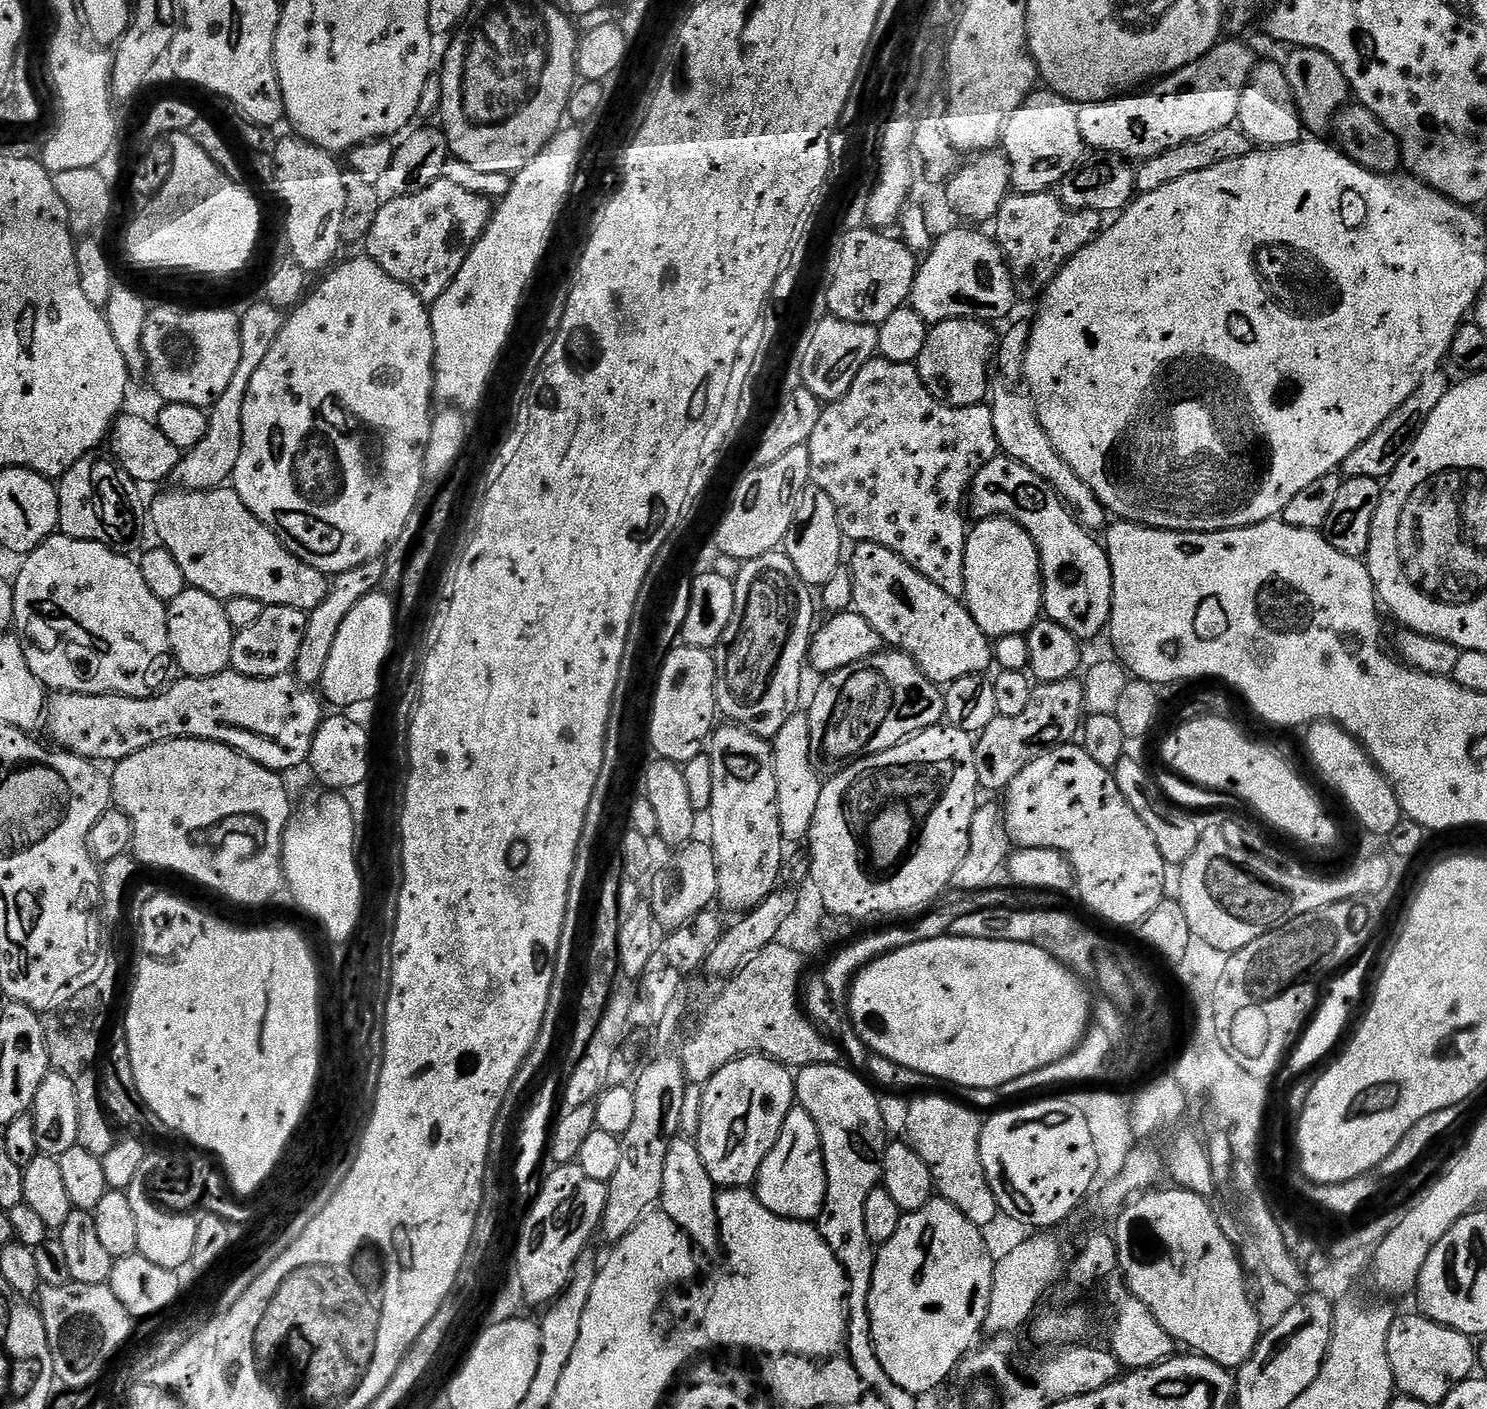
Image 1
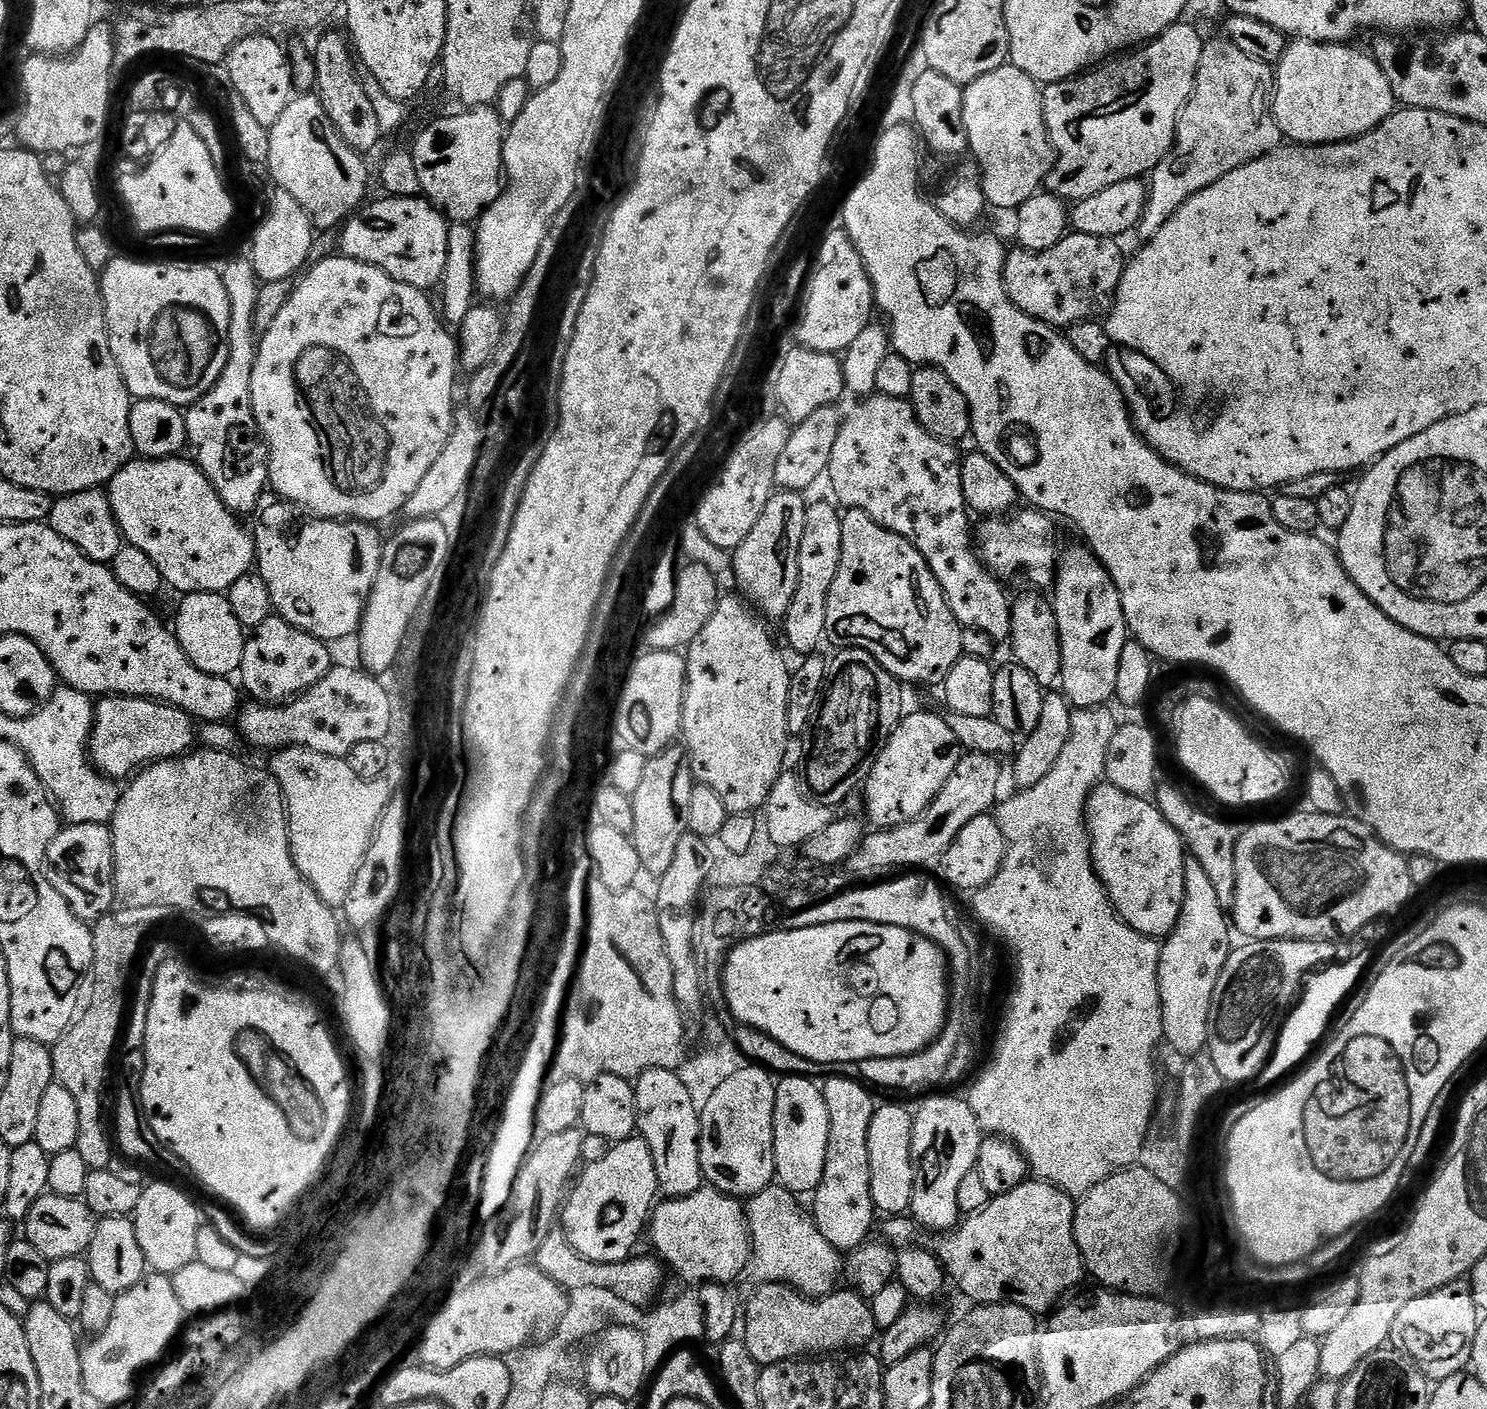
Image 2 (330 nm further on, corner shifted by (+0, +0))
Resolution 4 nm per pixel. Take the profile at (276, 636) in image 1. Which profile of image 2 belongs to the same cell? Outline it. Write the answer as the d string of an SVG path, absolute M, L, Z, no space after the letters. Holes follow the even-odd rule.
M273 614L266 622L262 622L262 626L251 629L250 635L245 639L244 653L238 673L238 680L241 680L239 683L247 695L248 692L252 695L249 697L253 701L261 704L285 703L299 696L301 692L313 688L322 678L326 678L326 674L334 667L332 652L328 648L331 647L325 641L306 634L301 628L296 628L290 622L283 620L282 617Z

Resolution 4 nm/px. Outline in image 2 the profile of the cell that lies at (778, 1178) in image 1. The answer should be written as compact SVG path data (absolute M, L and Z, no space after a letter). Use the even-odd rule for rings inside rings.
M786 1076L777 1083L774 1102L774 1166L779 1187L787 1192L815 1193L822 1182L822 1170L826 1170L826 1146L830 1142L830 1110L826 1110L826 1098L821 1085L807 1076Z

